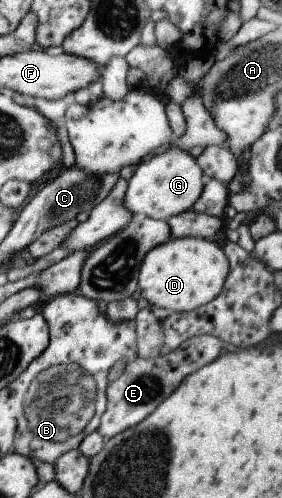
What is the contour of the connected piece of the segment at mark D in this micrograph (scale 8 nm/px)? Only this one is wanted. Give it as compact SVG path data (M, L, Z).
M201 238L170 239L152 249L139 270L138 291L152 307L170 312L190 312L202 308L222 292L229 275L229 262L215 240Z

